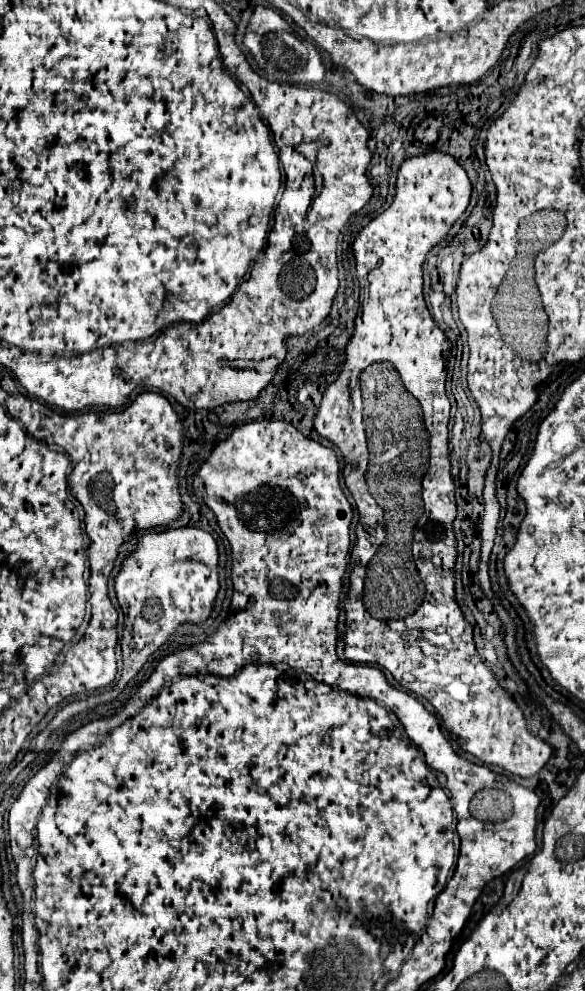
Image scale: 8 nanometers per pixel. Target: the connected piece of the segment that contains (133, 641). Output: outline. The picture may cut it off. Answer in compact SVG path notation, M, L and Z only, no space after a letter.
M177 527L139 537L135 551L123 559L121 569L115 575L117 601L125 613L121 637L123 673L117 683L119 689L137 675L149 655L169 639L179 623L203 623L211 615L219 591L217 563L217 543L199 527Z

